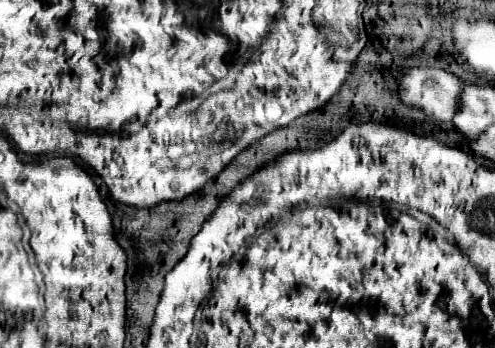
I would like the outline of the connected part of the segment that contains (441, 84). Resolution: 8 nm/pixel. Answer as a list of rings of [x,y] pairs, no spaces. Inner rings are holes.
[[[412,66],[412,68],[404,68],[404,76],[398,82],[398,96],[402,104],[422,110],[434,122],[450,122],[458,110],[458,98],[460,98],[462,86],[464,82],[460,78],[456,78],[454,74],[442,68]]]

